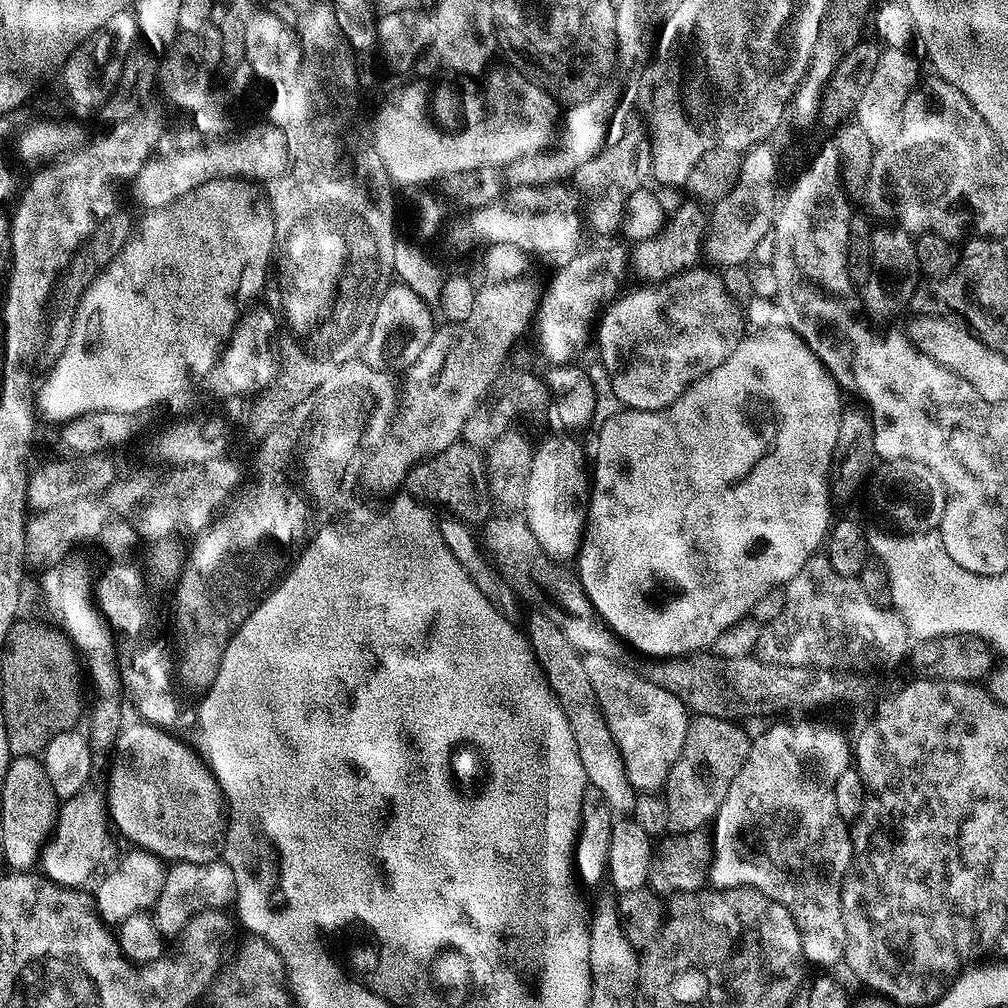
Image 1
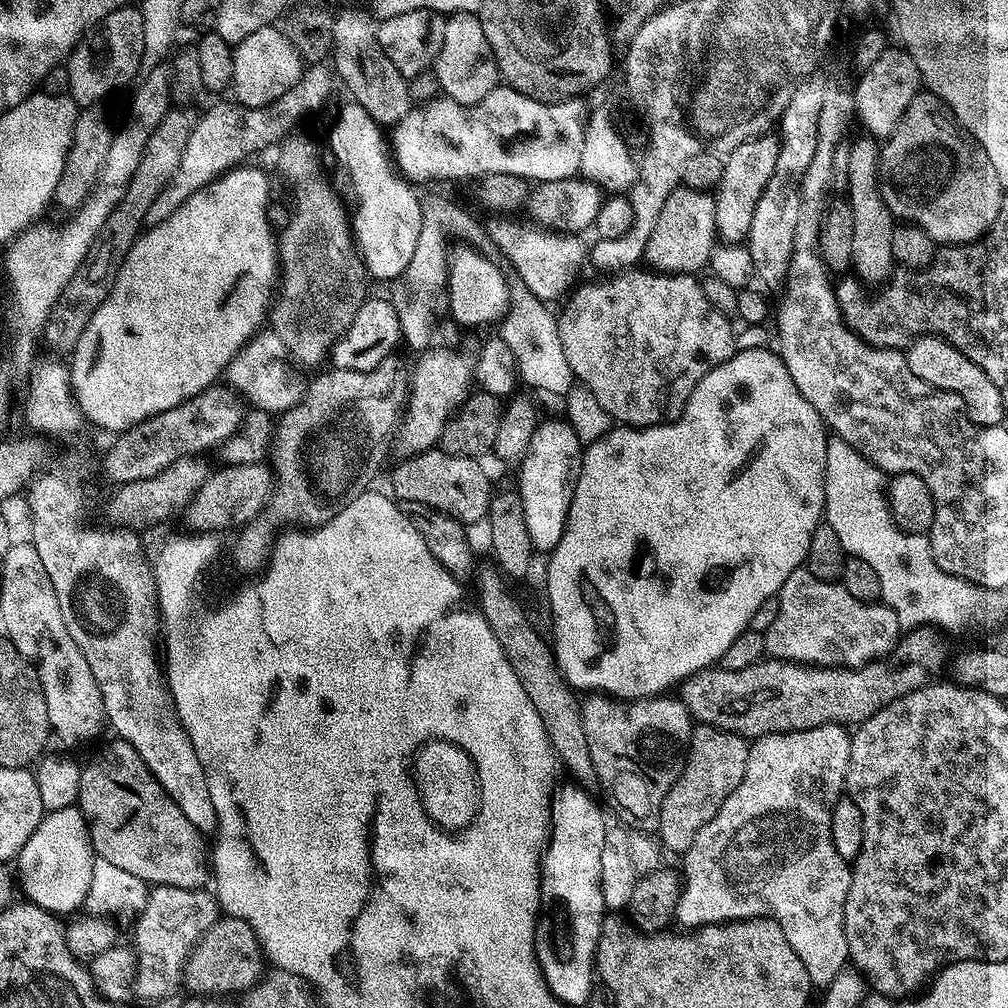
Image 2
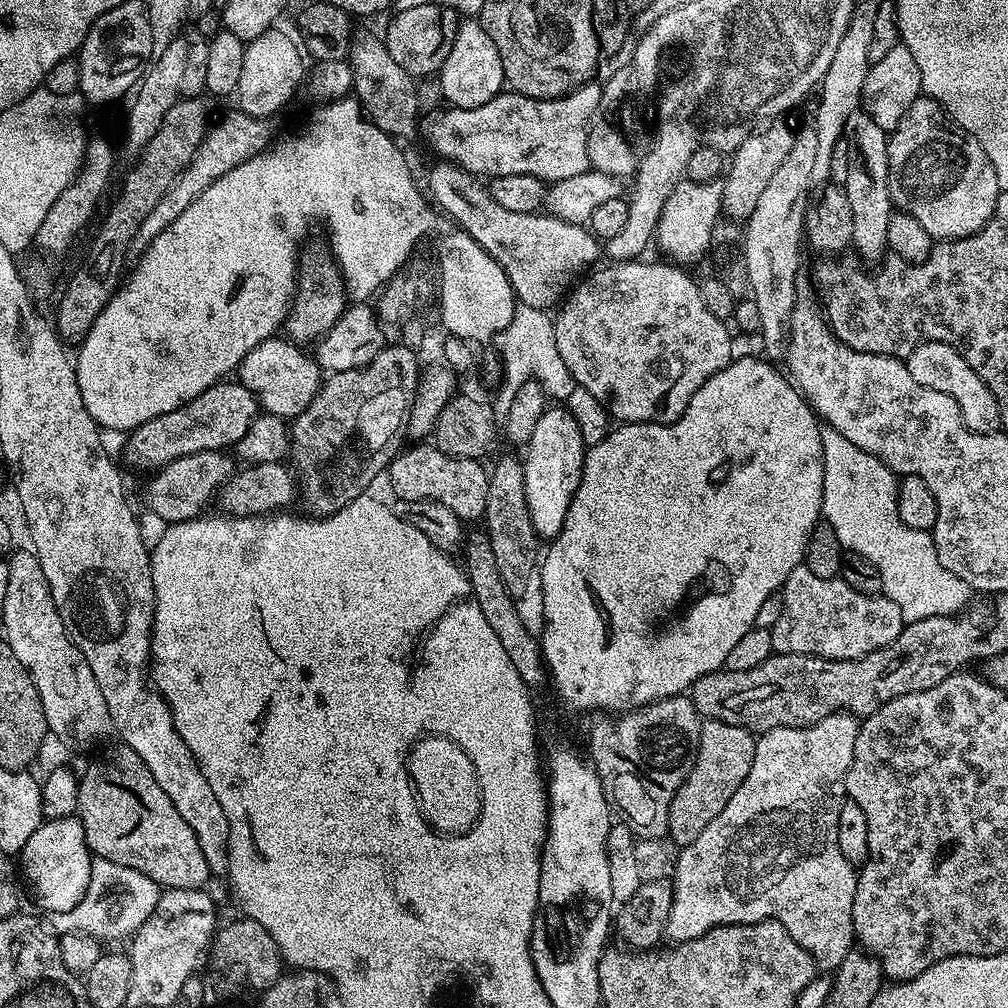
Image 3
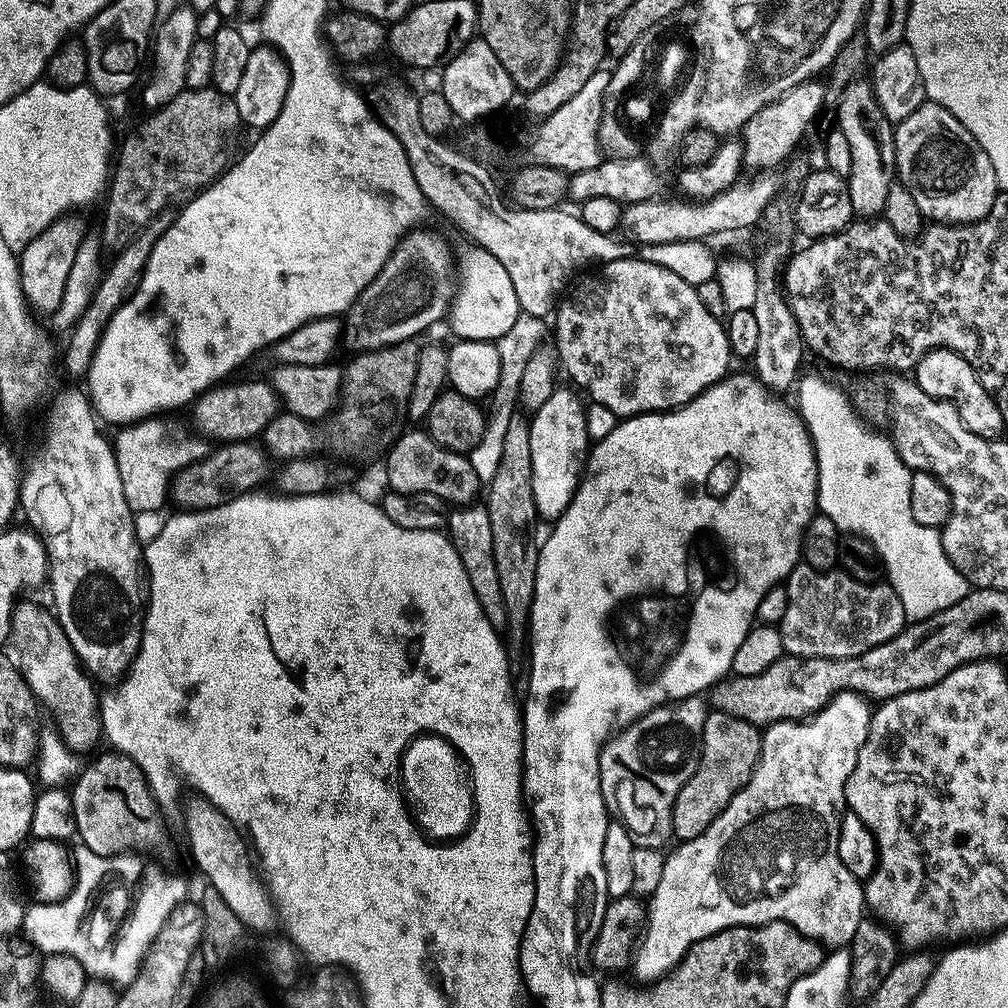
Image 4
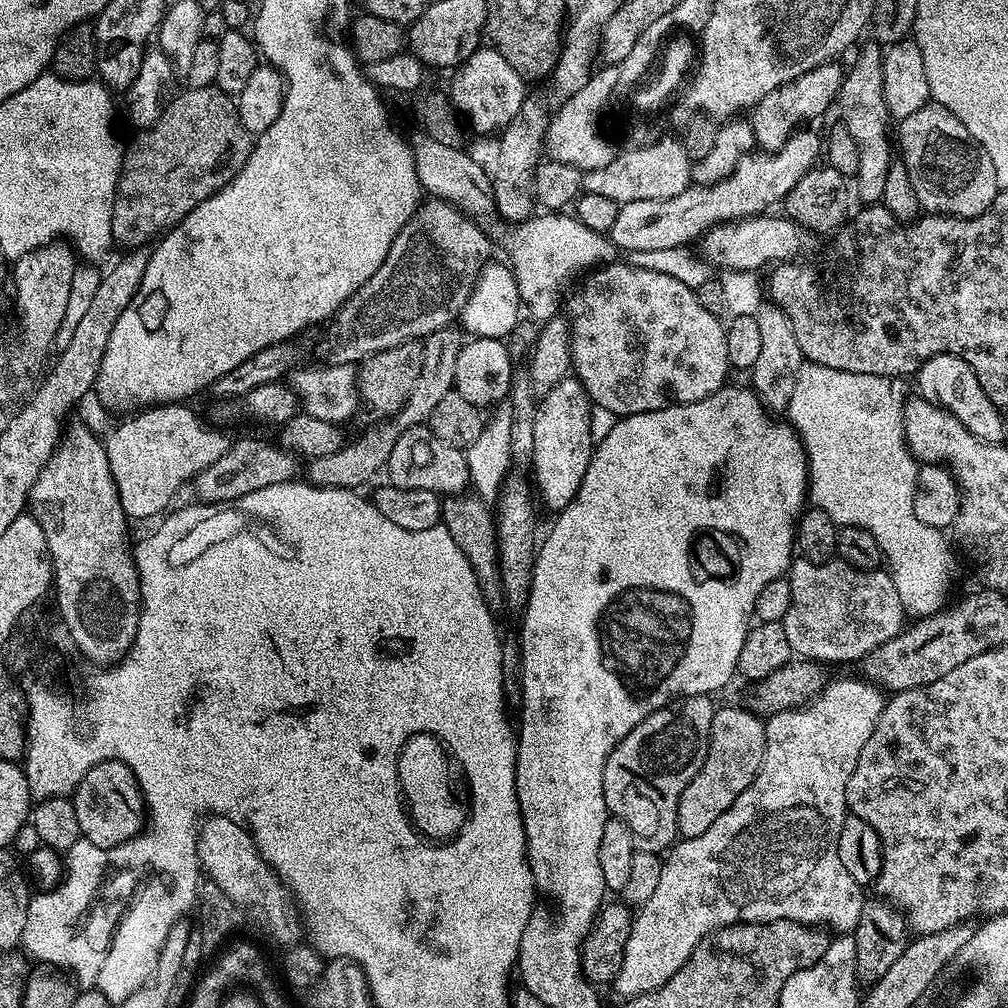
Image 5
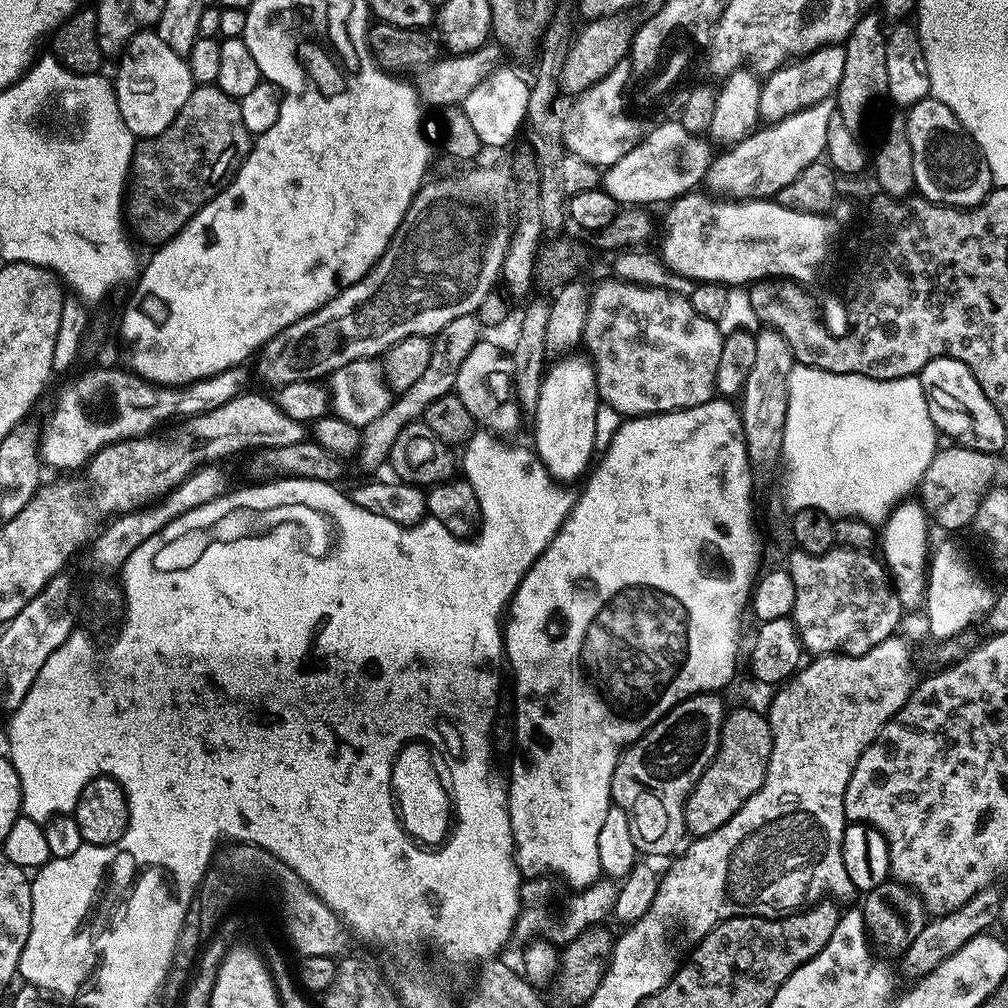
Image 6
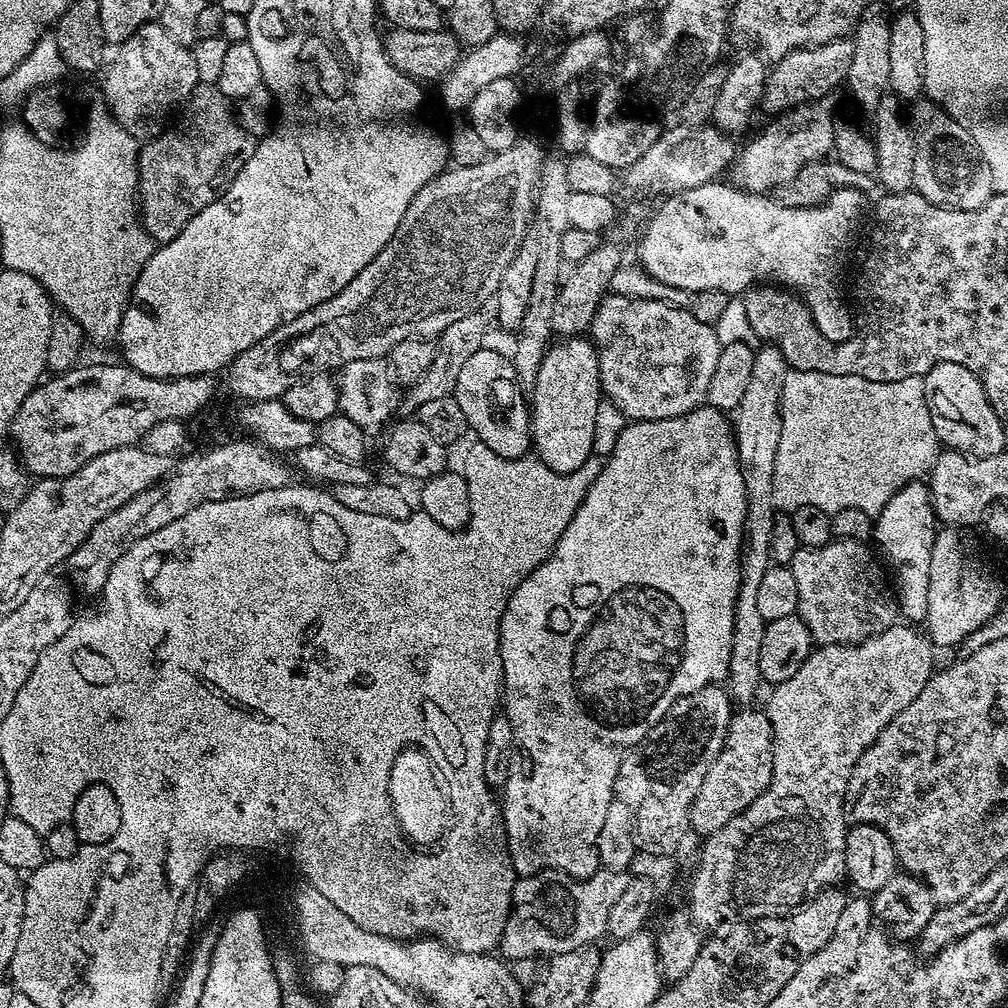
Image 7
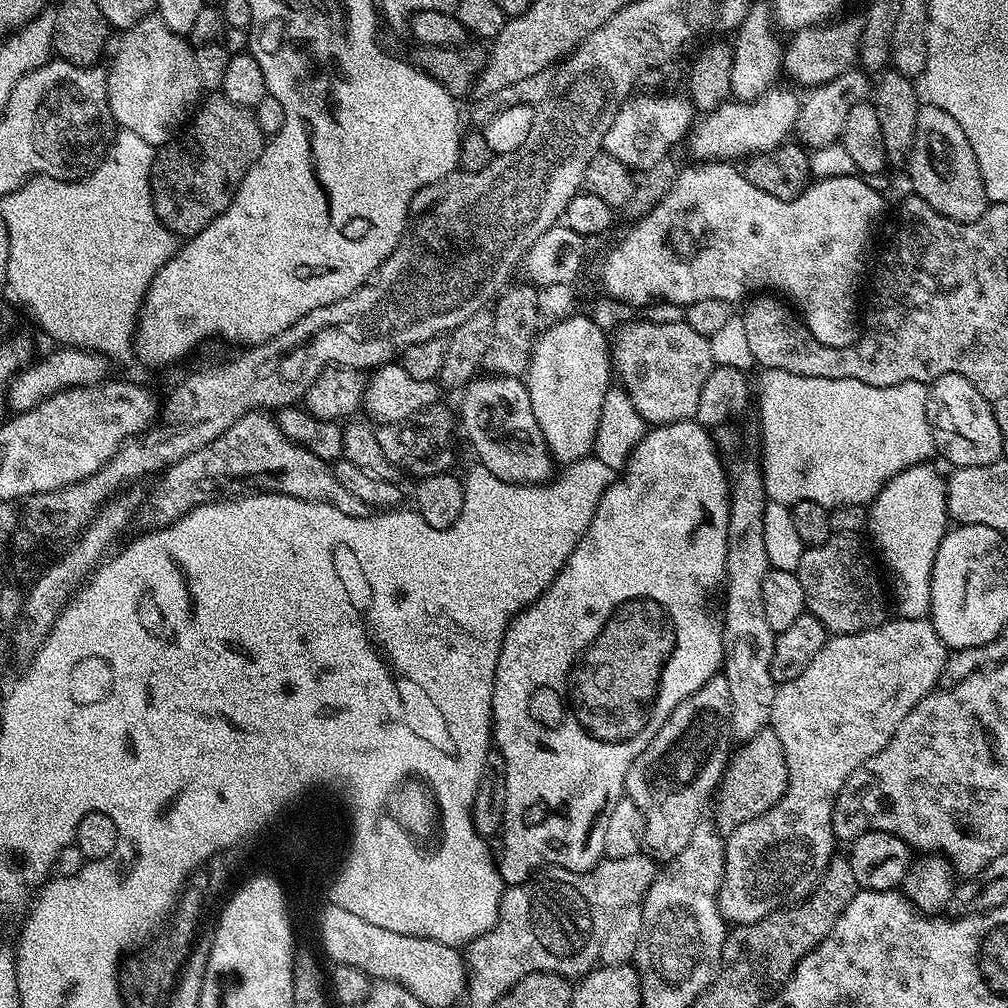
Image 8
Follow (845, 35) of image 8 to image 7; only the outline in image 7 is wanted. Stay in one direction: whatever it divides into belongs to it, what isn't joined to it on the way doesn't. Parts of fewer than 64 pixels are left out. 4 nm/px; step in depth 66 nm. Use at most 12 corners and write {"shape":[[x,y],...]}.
{"shape":[[851,39],[795,48],[771,65],[762,108],[787,113],[843,85]]}

